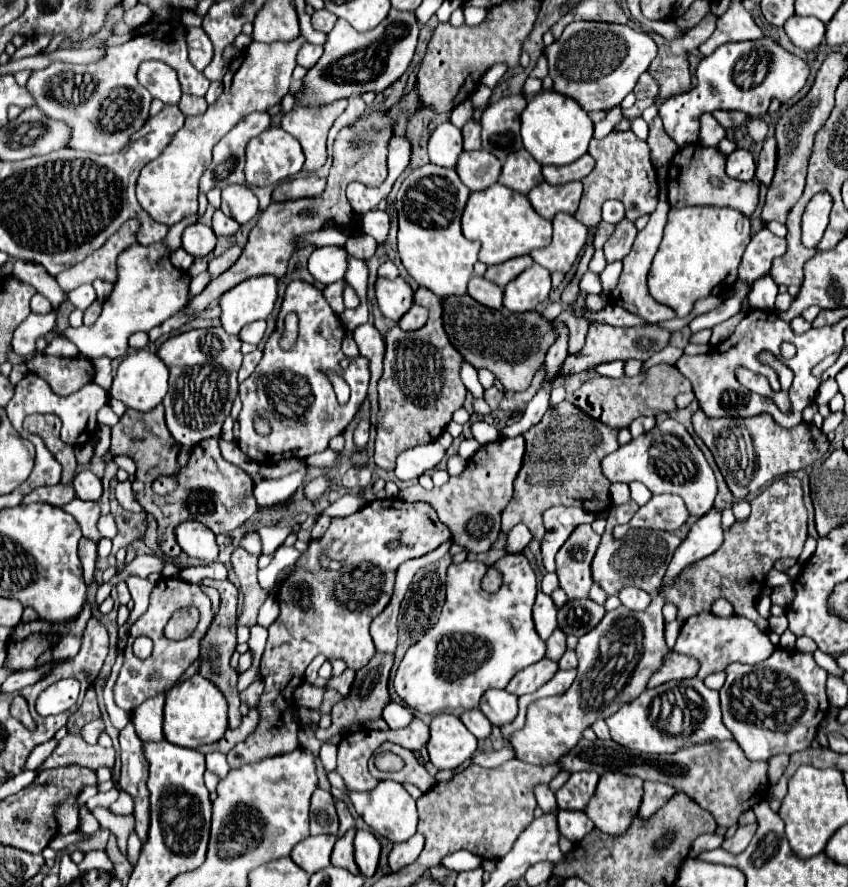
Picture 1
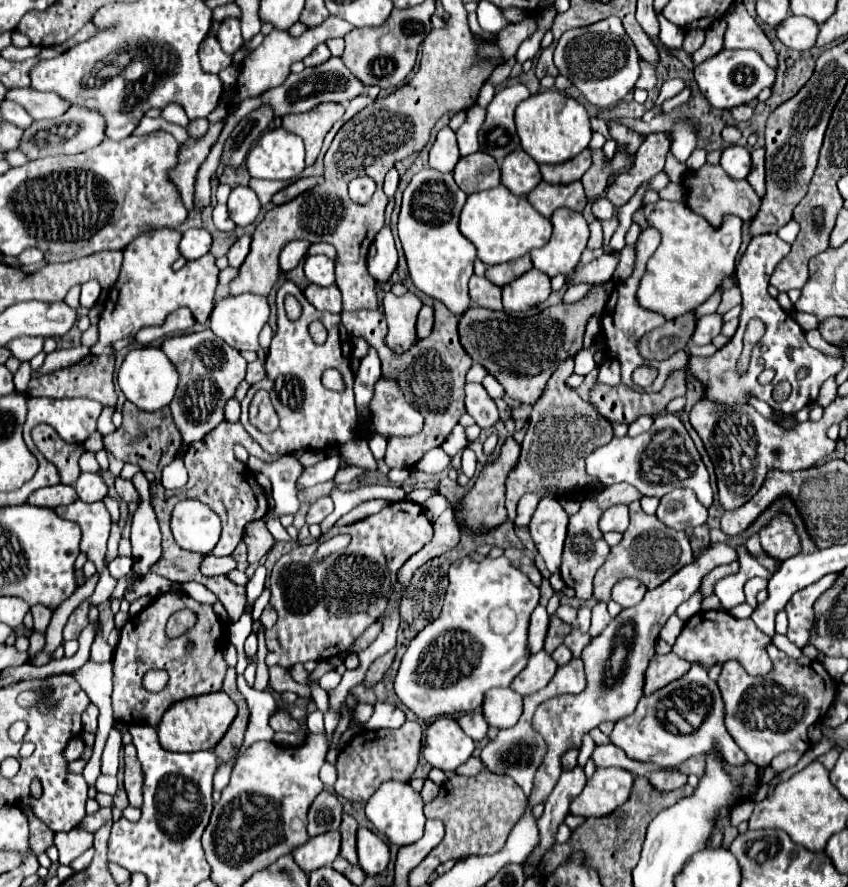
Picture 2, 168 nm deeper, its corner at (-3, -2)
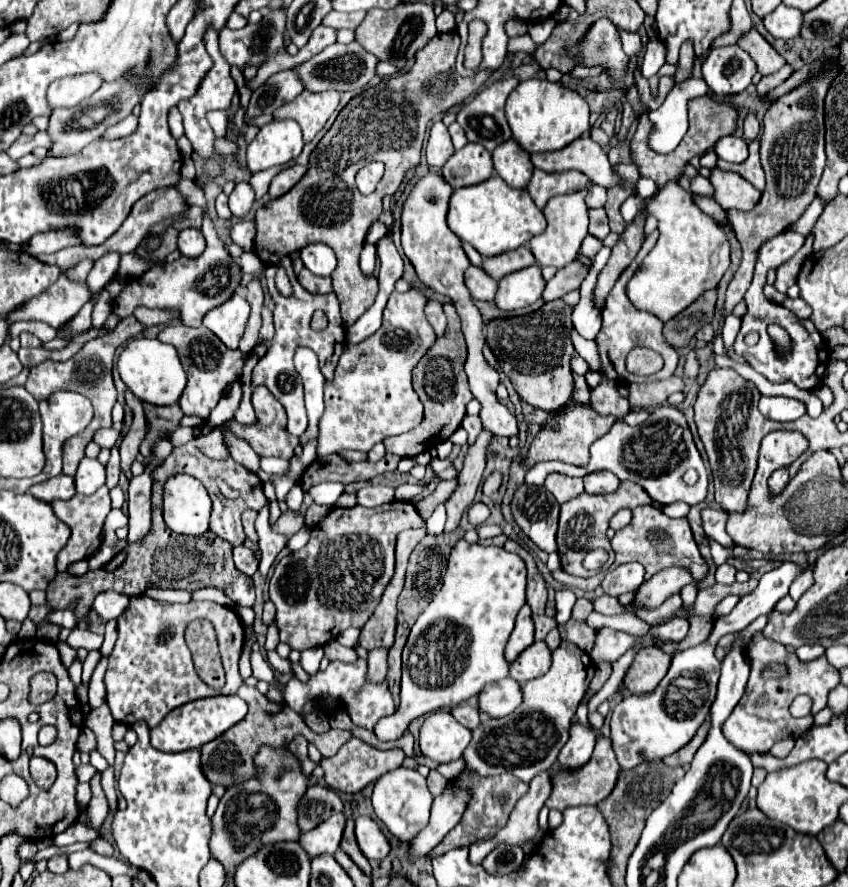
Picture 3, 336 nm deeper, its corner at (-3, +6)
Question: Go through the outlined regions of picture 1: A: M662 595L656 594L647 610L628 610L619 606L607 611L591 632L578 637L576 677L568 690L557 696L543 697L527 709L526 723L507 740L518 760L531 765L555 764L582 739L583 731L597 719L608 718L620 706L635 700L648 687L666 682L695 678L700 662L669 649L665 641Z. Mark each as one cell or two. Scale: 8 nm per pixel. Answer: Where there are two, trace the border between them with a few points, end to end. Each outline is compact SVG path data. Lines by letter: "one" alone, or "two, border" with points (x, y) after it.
A: two, border (671, 650), (664, 658), (663, 663), (650, 677), (647, 682), (648, 686)

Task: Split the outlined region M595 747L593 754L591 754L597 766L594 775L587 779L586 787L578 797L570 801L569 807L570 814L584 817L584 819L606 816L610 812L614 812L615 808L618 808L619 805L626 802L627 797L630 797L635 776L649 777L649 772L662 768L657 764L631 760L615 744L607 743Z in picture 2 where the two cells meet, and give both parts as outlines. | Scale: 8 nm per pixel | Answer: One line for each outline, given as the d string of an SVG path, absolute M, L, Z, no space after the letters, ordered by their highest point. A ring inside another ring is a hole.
M607 743L595 747L591 757L594 759L596 766L622 768L627 772L631 772L632 775L645 777L649 777L649 772L662 768L657 764L631 760L631 758L628 758L626 753L615 744Z
M597 766L582 793L570 801L569 813L586 819L614 812L630 797L634 778L622 768Z

